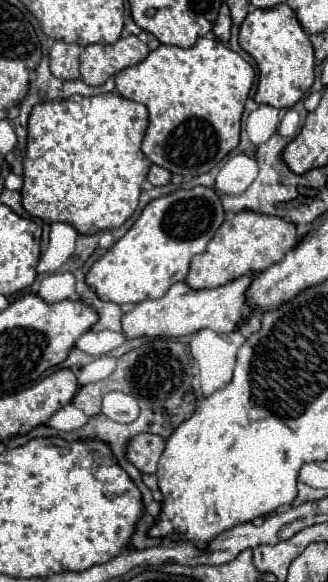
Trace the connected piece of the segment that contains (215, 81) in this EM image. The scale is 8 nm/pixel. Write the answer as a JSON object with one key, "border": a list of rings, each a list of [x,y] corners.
{"border":[[[203,36],[187,50],[161,44],[143,62],[121,70],[115,84],[123,98],[141,102],[149,110],[149,128],[141,146],[145,156],[173,174],[199,176],[239,146],[241,114],[253,78],[249,62],[219,40]]]}

